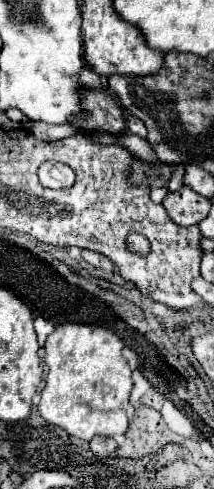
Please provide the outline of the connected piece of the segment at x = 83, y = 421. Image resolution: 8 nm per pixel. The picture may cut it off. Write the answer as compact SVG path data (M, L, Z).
M66 322L56 326L44 344L48 366L46 386L38 404L40 416L72 436L90 442L94 436L116 436L128 428L126 408L132 388L132 370L122 356L122 340L108 328Z

